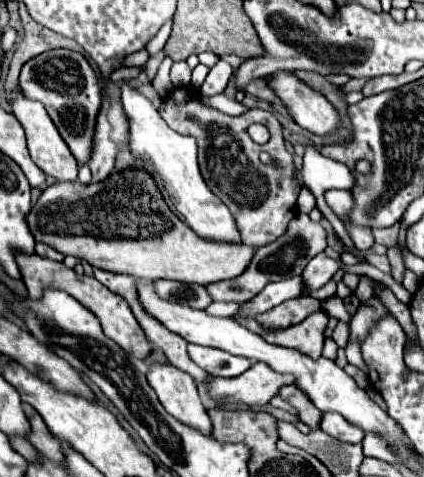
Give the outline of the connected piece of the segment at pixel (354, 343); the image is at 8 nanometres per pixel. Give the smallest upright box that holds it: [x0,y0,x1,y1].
[345,296,389,372]

